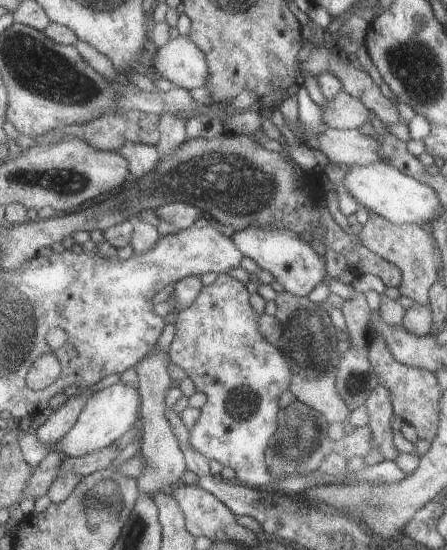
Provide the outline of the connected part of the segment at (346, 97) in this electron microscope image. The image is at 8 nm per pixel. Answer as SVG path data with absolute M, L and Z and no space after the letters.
M343 90L328 102L323 109L323 118L327 127L337 130L360 129L364 124L370 123L370 112L372 113L360 98Z

